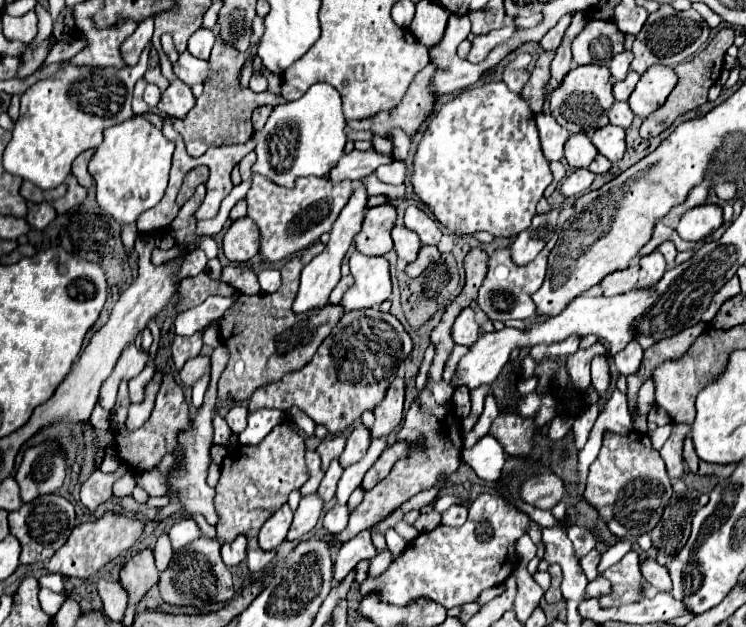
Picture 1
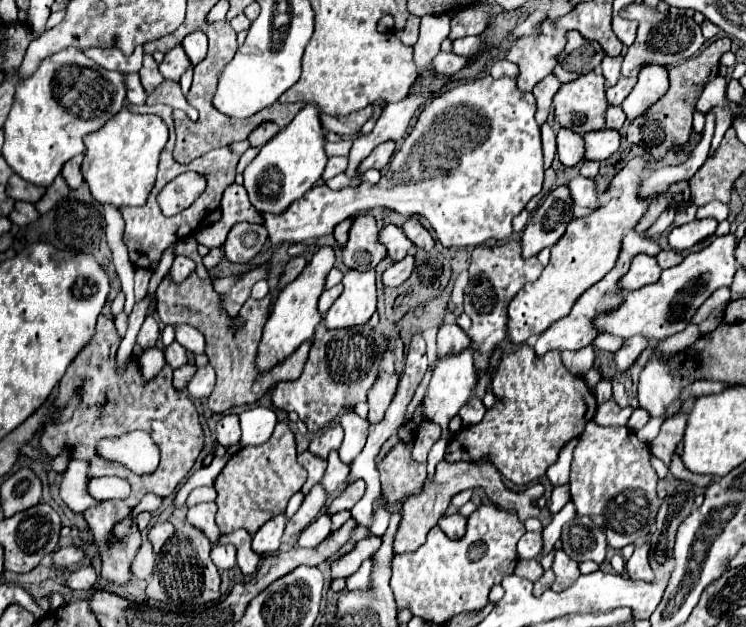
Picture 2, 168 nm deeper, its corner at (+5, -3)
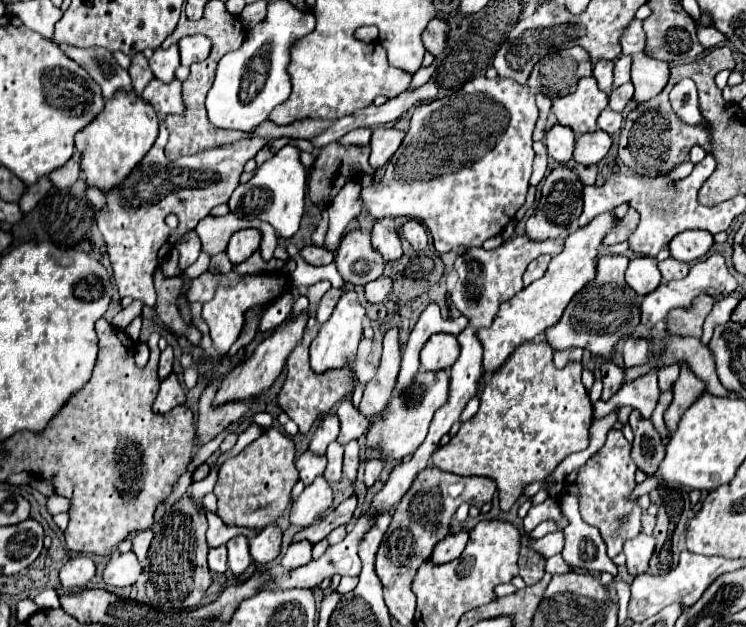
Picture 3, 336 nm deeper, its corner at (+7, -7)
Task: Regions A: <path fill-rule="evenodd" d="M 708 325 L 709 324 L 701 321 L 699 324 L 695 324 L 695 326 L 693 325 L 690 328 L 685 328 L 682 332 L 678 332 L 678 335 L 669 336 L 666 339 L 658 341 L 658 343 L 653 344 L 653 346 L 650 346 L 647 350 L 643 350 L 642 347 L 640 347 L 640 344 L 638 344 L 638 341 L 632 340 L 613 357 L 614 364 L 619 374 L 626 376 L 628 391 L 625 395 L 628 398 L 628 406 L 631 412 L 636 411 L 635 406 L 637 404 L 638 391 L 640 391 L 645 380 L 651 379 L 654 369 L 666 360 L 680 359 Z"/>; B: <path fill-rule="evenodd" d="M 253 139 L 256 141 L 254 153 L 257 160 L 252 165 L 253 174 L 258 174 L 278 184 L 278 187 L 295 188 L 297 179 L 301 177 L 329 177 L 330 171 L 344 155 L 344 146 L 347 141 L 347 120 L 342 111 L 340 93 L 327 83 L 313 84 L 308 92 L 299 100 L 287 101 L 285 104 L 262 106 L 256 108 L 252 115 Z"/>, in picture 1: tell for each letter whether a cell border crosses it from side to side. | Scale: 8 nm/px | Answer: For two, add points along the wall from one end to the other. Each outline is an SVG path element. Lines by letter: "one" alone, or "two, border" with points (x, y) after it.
A: two, border (644, 350), (639, 368), (626, 377)
B: two, border (273, 107), (262, 129), (254, 132)

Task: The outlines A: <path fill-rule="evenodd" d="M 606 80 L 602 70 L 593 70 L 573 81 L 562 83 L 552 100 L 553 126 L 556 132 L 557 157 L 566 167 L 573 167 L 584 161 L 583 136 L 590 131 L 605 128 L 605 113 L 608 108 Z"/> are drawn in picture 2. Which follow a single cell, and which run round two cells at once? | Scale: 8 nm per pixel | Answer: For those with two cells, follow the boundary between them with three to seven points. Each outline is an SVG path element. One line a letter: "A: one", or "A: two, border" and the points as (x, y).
A: two, border (557, 132), (561, 127), (567, 127), (575, 130), (582, 136)

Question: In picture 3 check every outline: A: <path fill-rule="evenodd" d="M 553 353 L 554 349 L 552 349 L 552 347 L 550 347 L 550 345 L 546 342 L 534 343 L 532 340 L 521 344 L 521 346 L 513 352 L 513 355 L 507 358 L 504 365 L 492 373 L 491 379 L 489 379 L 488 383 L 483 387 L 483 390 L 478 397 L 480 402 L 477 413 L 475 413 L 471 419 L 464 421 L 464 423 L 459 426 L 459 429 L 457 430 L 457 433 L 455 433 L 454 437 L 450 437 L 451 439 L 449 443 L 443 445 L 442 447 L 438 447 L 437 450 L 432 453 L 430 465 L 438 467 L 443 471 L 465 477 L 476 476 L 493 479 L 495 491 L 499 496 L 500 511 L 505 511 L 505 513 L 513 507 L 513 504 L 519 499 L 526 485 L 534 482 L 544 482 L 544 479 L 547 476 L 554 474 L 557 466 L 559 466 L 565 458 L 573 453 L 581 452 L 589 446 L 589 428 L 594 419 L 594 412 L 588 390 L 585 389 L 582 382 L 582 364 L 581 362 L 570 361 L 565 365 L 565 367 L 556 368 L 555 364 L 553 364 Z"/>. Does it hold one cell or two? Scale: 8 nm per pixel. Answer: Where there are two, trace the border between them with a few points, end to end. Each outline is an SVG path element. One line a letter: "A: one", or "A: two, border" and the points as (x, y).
A: one

